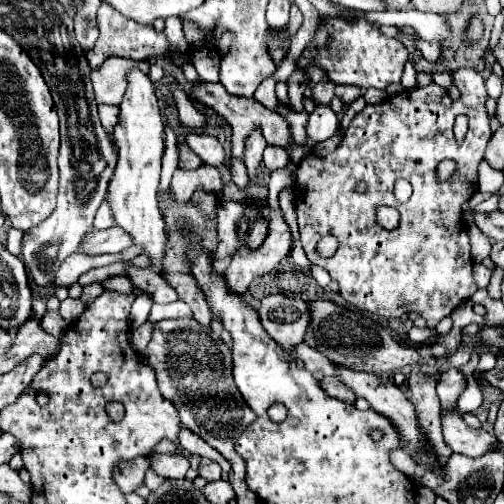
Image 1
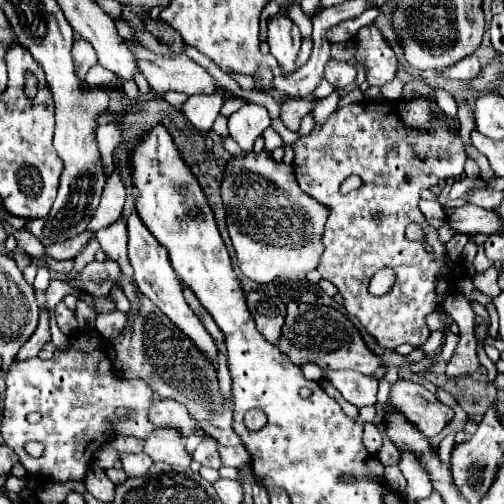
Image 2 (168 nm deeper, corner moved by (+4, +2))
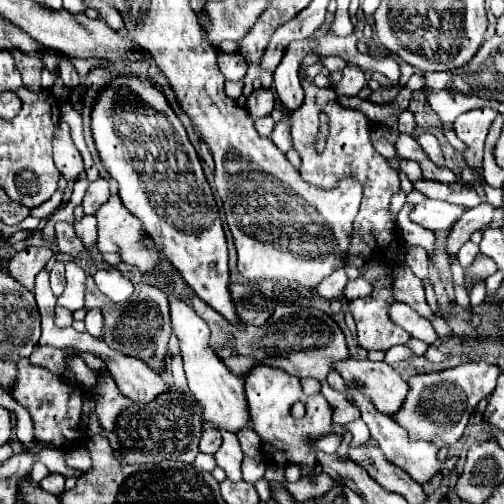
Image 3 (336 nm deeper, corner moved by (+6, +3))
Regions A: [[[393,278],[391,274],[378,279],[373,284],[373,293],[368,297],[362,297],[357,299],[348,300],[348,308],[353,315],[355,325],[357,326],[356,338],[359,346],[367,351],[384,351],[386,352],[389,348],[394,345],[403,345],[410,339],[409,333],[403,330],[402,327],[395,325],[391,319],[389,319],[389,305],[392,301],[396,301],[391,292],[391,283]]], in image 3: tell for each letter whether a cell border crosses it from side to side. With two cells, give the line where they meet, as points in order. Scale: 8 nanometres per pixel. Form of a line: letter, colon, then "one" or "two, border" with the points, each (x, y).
A: one

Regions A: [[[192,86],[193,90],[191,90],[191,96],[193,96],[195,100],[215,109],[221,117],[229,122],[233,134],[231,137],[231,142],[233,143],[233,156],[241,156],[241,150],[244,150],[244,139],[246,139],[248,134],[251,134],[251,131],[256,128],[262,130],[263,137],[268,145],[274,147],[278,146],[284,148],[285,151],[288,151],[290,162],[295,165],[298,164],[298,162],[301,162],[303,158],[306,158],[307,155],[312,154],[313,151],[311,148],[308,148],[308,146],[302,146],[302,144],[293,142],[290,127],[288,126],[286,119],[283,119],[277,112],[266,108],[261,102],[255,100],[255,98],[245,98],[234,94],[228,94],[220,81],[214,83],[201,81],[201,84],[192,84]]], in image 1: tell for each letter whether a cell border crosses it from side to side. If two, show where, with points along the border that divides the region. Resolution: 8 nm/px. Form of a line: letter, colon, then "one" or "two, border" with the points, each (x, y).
A: one

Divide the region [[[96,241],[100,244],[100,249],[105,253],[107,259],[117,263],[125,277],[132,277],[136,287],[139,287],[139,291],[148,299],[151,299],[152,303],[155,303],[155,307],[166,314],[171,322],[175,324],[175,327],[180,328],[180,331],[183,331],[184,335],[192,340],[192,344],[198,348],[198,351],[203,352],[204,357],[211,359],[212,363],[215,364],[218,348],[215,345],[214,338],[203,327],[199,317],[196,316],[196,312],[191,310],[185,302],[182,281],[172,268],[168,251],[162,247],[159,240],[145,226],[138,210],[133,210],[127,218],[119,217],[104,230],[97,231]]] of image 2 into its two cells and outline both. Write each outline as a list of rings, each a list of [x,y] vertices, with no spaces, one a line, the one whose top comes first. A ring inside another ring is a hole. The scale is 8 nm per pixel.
[[[133,210],[127,218],[124,218],[128,232],[128,259],[132,267],[132,279],[139,287],[139,291],[147,296],[148,299],[155,303],[155,307],[159,308],[163,314],[166,314],[176,328],[180,328],[188,339],[192,340],[192,344],[198,348],[198,351],[203,352],[204,357],[211,359],[212,363],[216,363],[217,350],[214,338],[203,327],[196,316],[196,312],[191,310],[185,298],[183,297],[182,281],[177,277],[175,270],[172,268],[171,260],[169,259],[168,251],[162,247],[149,228],[145,226],[143,220],[139,216],[138,210]]]
[[[119,217],[104,230],[97,231],[96,241],[107,259],[117,263],[125,277],[132,277],[133,271],[128,259],[128,232],[124,218]]]

